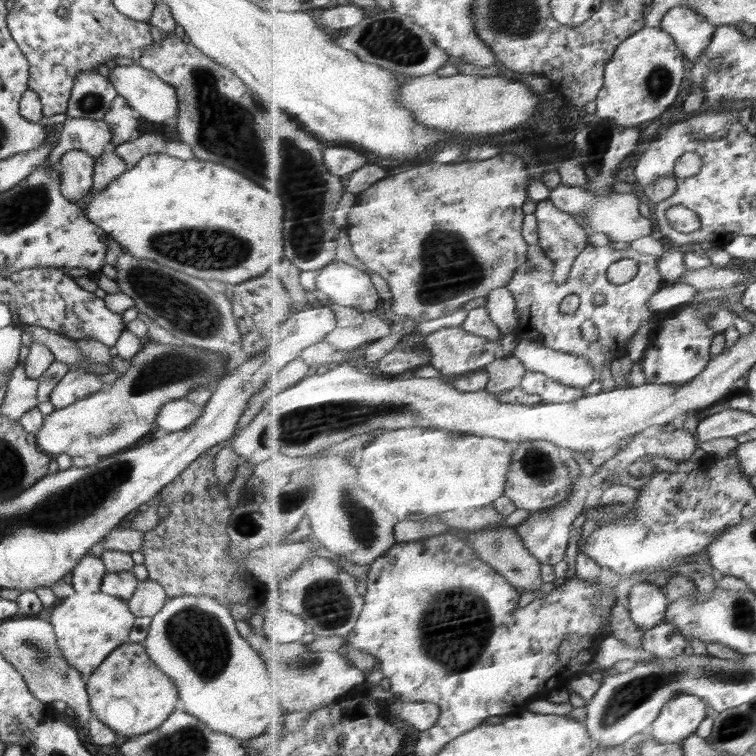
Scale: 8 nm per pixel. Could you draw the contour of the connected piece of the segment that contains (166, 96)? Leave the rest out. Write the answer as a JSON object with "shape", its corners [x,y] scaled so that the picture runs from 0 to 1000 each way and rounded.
{"shape":[[[184,85],[172,87],[153,86],[144,93],[142,104],[148,110],[153,122],[161,130],[165,130],[173,143],[184,151],[184,155],[208,163],[214,163],[224,156],[234,156],[237,143],[230,115],[220,111],[220,108],[209,103],[201,94],[188,90]]]}

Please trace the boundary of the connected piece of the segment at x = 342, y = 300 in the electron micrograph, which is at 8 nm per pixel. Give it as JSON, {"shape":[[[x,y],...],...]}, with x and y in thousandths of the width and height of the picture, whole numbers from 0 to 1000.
{"shape":[[[442,345],[425,357],[419,370],[419,382],[425,392],[437,394],[443,401],[454,405],[466,405],[479,414],[497,411],[501,402],[505,401],[500,381],[492,373],[492,365],[484,358],[454,345]]]}

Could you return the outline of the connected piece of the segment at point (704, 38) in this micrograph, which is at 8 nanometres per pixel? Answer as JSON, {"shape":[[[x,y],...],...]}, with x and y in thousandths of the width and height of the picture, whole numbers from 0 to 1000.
{"shape":[[[902,7],[882,16],[874,36],[892,48],[897,61],[921,85],[929,79],[930,71],[947,48],[950,34],[921,12]]]}

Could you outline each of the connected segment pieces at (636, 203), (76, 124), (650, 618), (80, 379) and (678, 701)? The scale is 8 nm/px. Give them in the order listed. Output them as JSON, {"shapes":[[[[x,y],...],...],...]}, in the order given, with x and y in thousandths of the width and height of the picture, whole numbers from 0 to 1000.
{"shapes":[[[[741,243],[733,249],[729,265],[733,271],[743,280],[762,284],[765,288],[783,288],[778,292],[770,292],[770,299],[778,302],[780,307],[802,310],[810,320],[836,321],[854,312],[870,311],[868,298],[862,290],[853,288],[847,283],[847,270],[849,265],[841,257],[815,257],[791,261],[770,246]]],[[[90,155],[83,163],[77,190],[69,194],[62,210],[66,220],[77,218],[79,208],[91,198],[110,198],[127,212],[139,198],[146,197],[147,177],[136,157]]],[[[853,770],[841,774],[833,784],[836,820],[854,835],[876,825],[888,796],[874,774]]],[[[110,488],[90,491],[71,511],[66,521],[69,537],[77,542],[87,540],[103,529],[122,524],[135,513],[135,504],[130,496]]],[[[902,918],[880,931],[876,946],[864,956],[860,971],[874,983],[902,983],[918,972],[937,948],[938,930],[929,921],[919,918]]]]}

